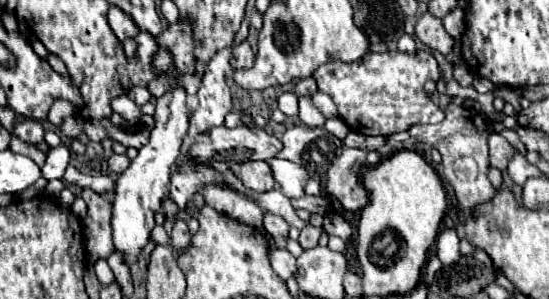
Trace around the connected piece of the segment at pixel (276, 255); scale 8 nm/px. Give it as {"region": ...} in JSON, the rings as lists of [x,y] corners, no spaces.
{"region":[[[281,247],[271,249],[269,257],[271,257],[271,267],[275,269],[275,273],[277,273],[281,279],[287,281],[289,275],[295,273],[295,269],[297,269],[297,265],[295,265],[295,257],[293,257],[287,249],[281,249]]]}

